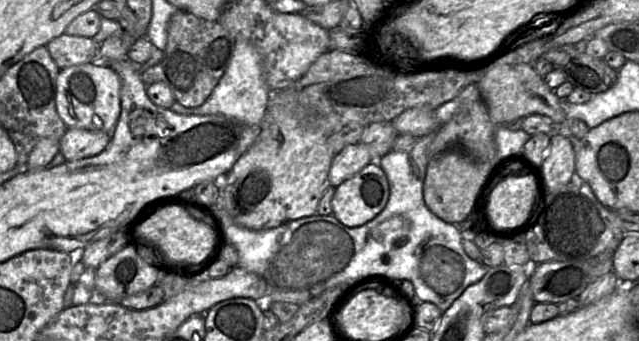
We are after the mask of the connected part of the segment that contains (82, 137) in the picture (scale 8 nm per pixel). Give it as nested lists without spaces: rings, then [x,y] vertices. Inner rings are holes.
[[[68,128],[60,139],[59,151],[66,161],[76,161],[100,154],[110,145],[111,139],[111,133]]]

